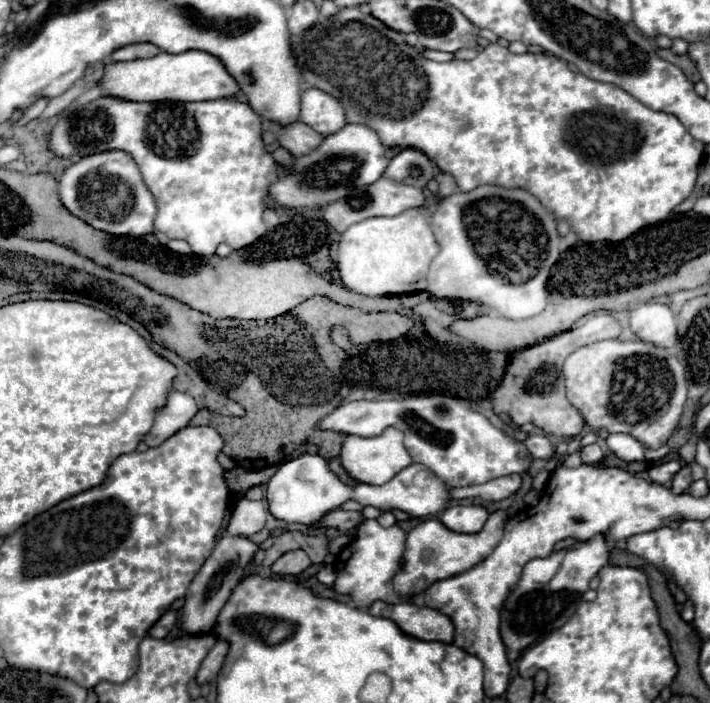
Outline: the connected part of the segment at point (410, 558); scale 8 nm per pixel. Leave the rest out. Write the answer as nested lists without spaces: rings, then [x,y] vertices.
[[[495,510],[495,512],[491,512],[483,530],[479,530],[475,534],[451,532],[437,518],[429,518],[421,524],[417,524],[407,534],[407,548],[403,554],[403,564],[401,564],[401,570],[393,578],[395,592],[407,600],[407,596],[417,596],[417,594],[425,592],[437,580],[445,580],[455,574],[471,570],[475,564],[483,562],[495,550],[495,546],[503,538],[505,522],[507,522],[507,510]]]

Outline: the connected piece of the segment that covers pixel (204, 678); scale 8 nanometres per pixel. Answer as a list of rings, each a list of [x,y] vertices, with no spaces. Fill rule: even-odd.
[[[217,640],[217,644],[211,648],[211,652],[205,656],[199,672],[197,672],[197,684],[203,686],[205,682],[213,682],[213,678],[217,676],[219,668],[223,666],[223,660],[225,660],[225,654],[227,654],[227,642],[225,640]]]

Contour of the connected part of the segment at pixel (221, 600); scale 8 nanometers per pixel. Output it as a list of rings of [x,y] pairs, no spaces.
[[[223,536],[217,542],[213,554],[205,560],[203,568],[199,570],[199,574],[195,576],[195,580],[191,582],[191,586],[185,594],[183,624],[181,624],[183,636],[197,636],[197,634],[209,634],[211,632],[219,610],[227,602],[235,584],[245,574],[245,568],[247,568],[249,560],[255,552],[257,552],[257,546],[253,542],[249,542],[245,536]]]

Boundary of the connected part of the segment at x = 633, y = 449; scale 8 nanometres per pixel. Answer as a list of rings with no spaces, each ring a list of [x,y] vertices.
[[[609,434],[607,446],[617,458],[621,458],[625,462],[643,460],[643,454],[645,454],[643,444],[639,440],[635,440],[633,436],[629,436],[629,434]]]

